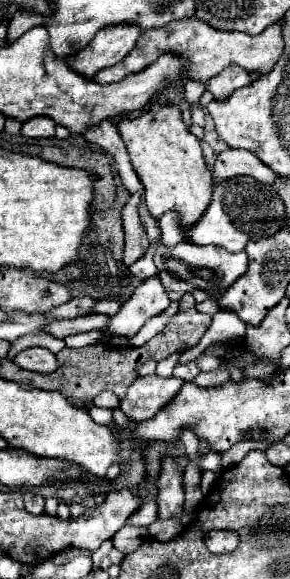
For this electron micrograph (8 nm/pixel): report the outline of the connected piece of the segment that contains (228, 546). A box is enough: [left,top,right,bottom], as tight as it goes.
[205,530,239,554]

